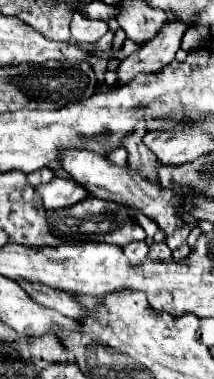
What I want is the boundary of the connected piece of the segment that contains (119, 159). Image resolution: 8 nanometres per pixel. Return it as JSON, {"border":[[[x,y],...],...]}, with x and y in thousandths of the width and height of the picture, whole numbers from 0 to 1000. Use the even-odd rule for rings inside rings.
{"border":[[[561,388],[561,393],[542,393],[542,398],[523,398],[523,404],[505,409],[505,425],[514,425],[523,435],[589,441],[589,435],[598,435],[598,398],[589,398],[579,388]]]}

